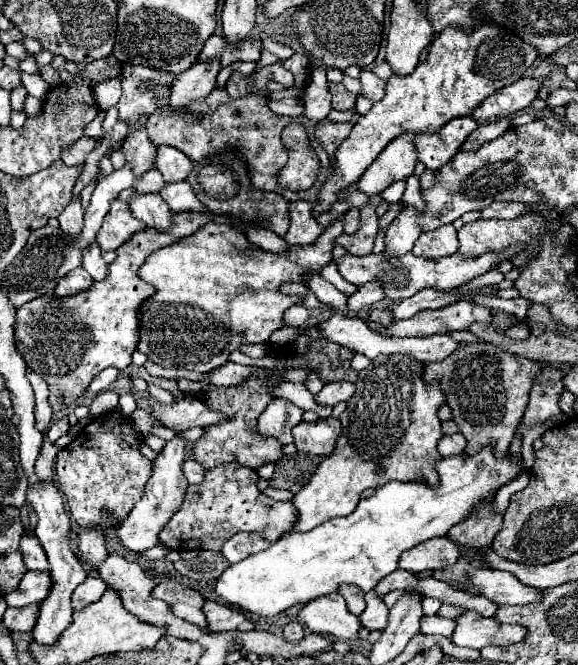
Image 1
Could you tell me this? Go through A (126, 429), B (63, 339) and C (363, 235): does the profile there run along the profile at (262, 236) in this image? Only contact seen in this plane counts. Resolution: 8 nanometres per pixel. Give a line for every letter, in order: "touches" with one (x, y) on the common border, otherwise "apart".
A: apart
B: touches (251, 226)
C: apart

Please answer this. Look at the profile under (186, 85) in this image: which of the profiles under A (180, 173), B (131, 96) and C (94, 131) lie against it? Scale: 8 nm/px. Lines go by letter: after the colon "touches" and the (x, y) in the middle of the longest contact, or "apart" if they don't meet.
A: apart
B: touches (172, 85)
C: apart

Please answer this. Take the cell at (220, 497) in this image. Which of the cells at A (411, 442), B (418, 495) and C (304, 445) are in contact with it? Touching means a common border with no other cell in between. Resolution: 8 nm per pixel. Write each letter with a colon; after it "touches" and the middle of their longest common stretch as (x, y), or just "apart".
A: touches (297, 515)
B: touches (281, 537)
C: apart

